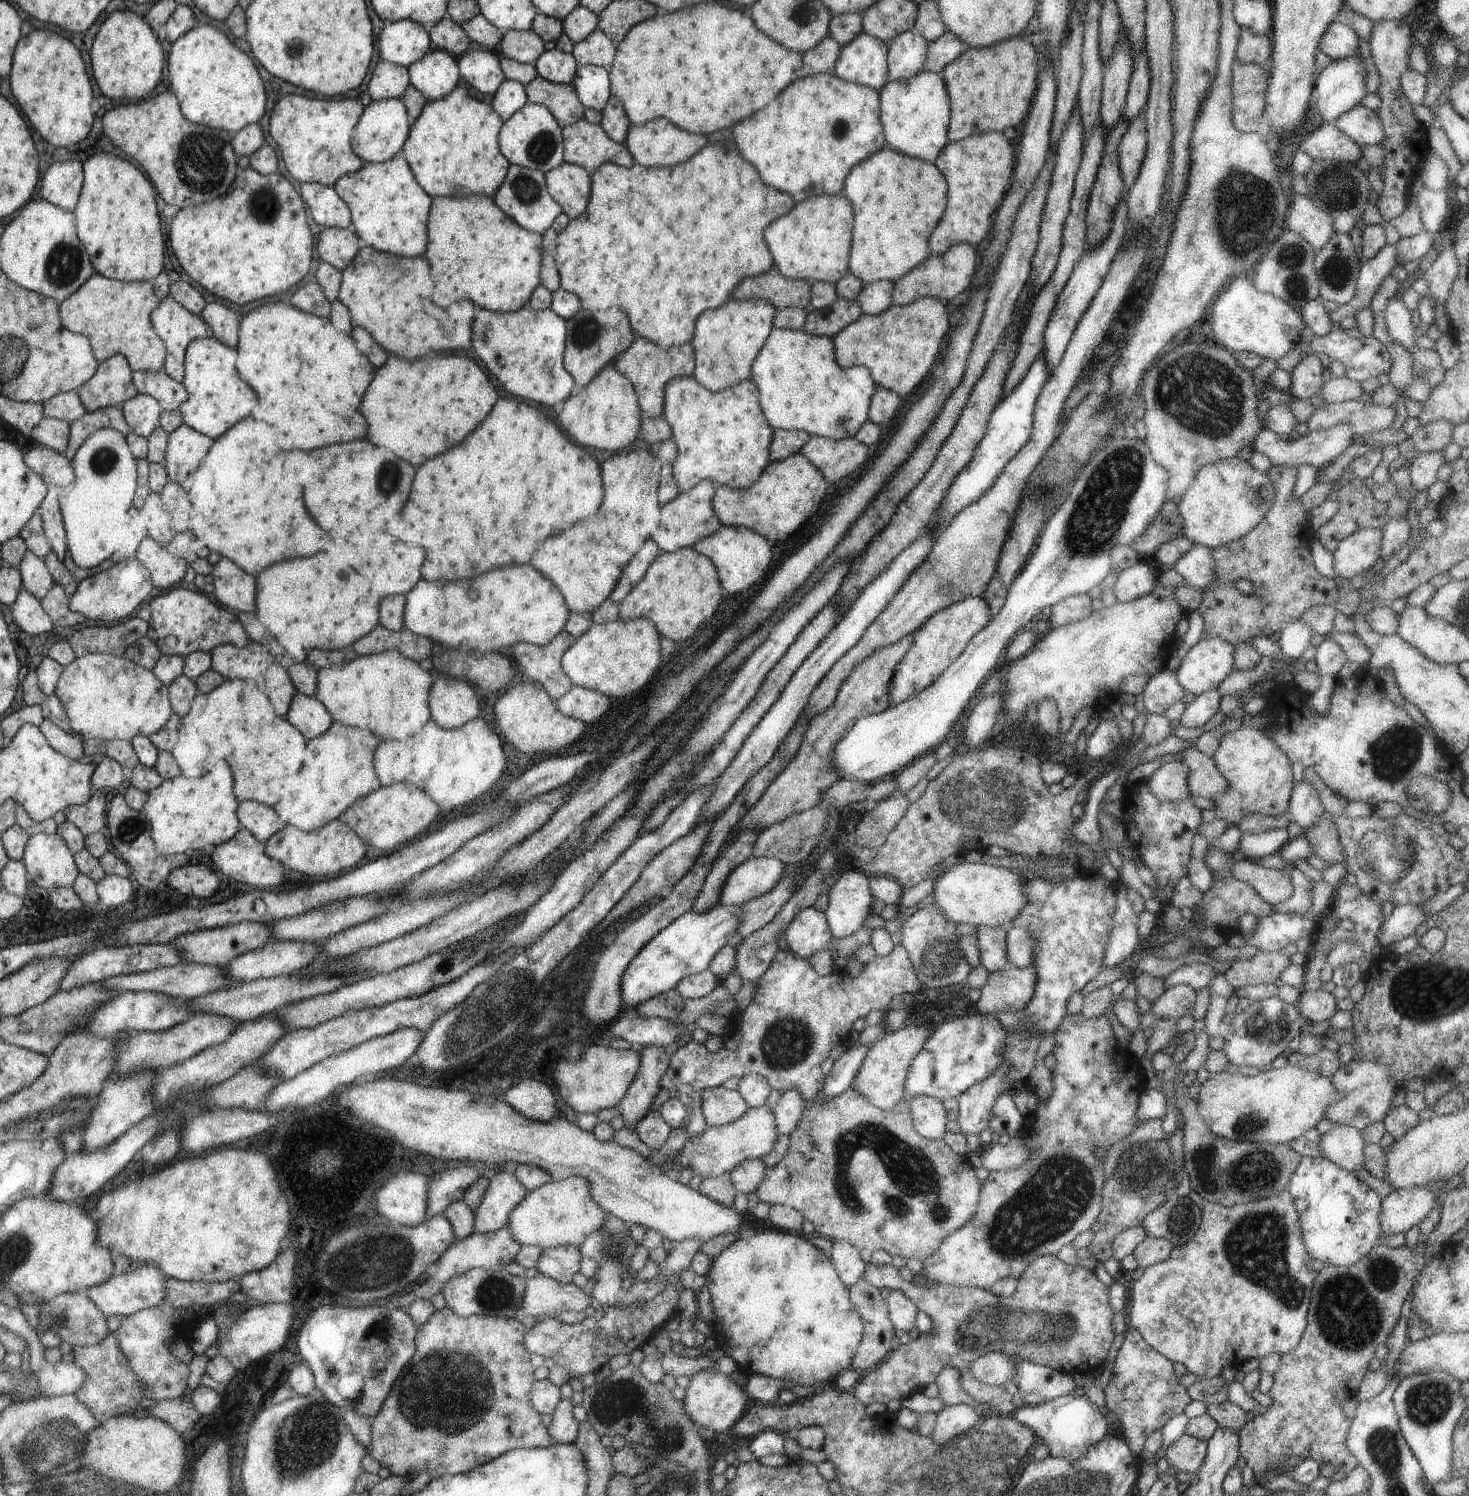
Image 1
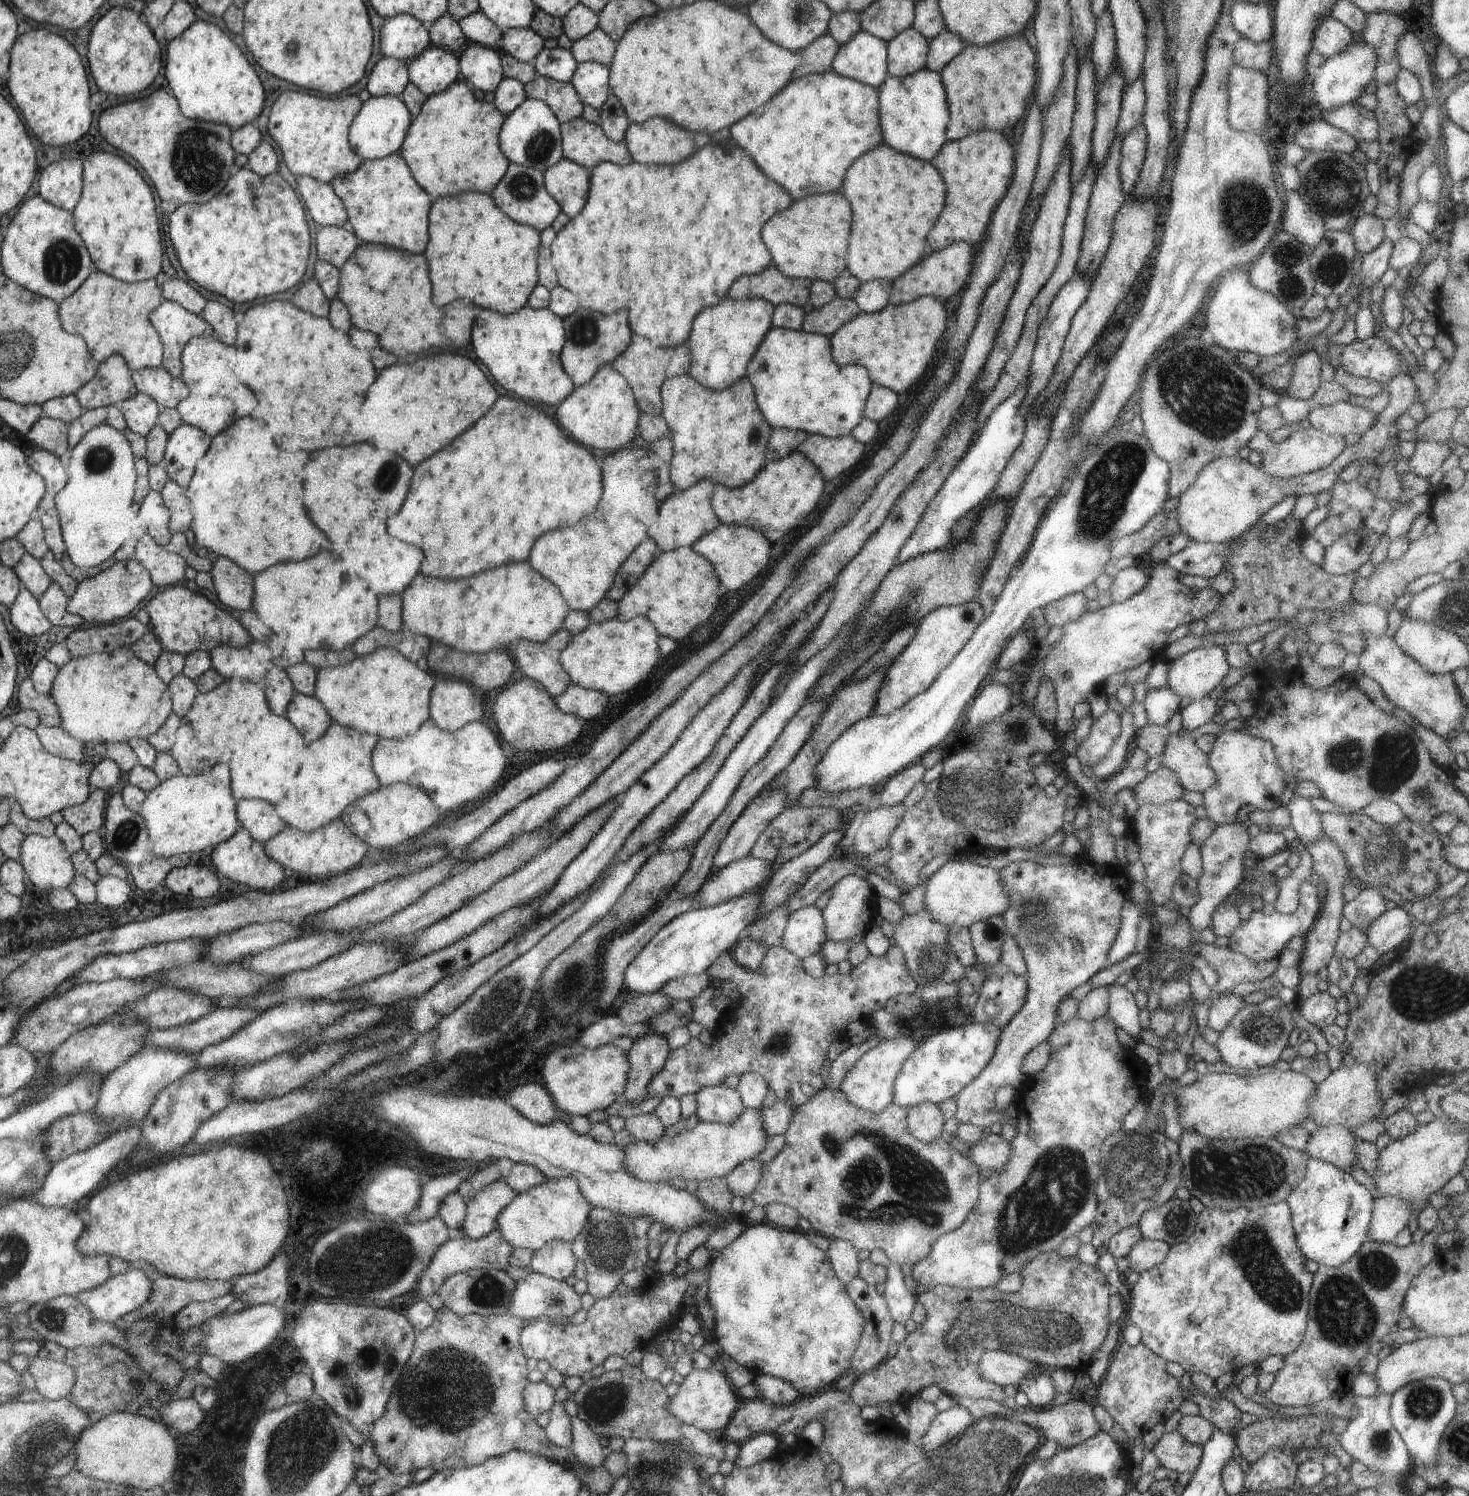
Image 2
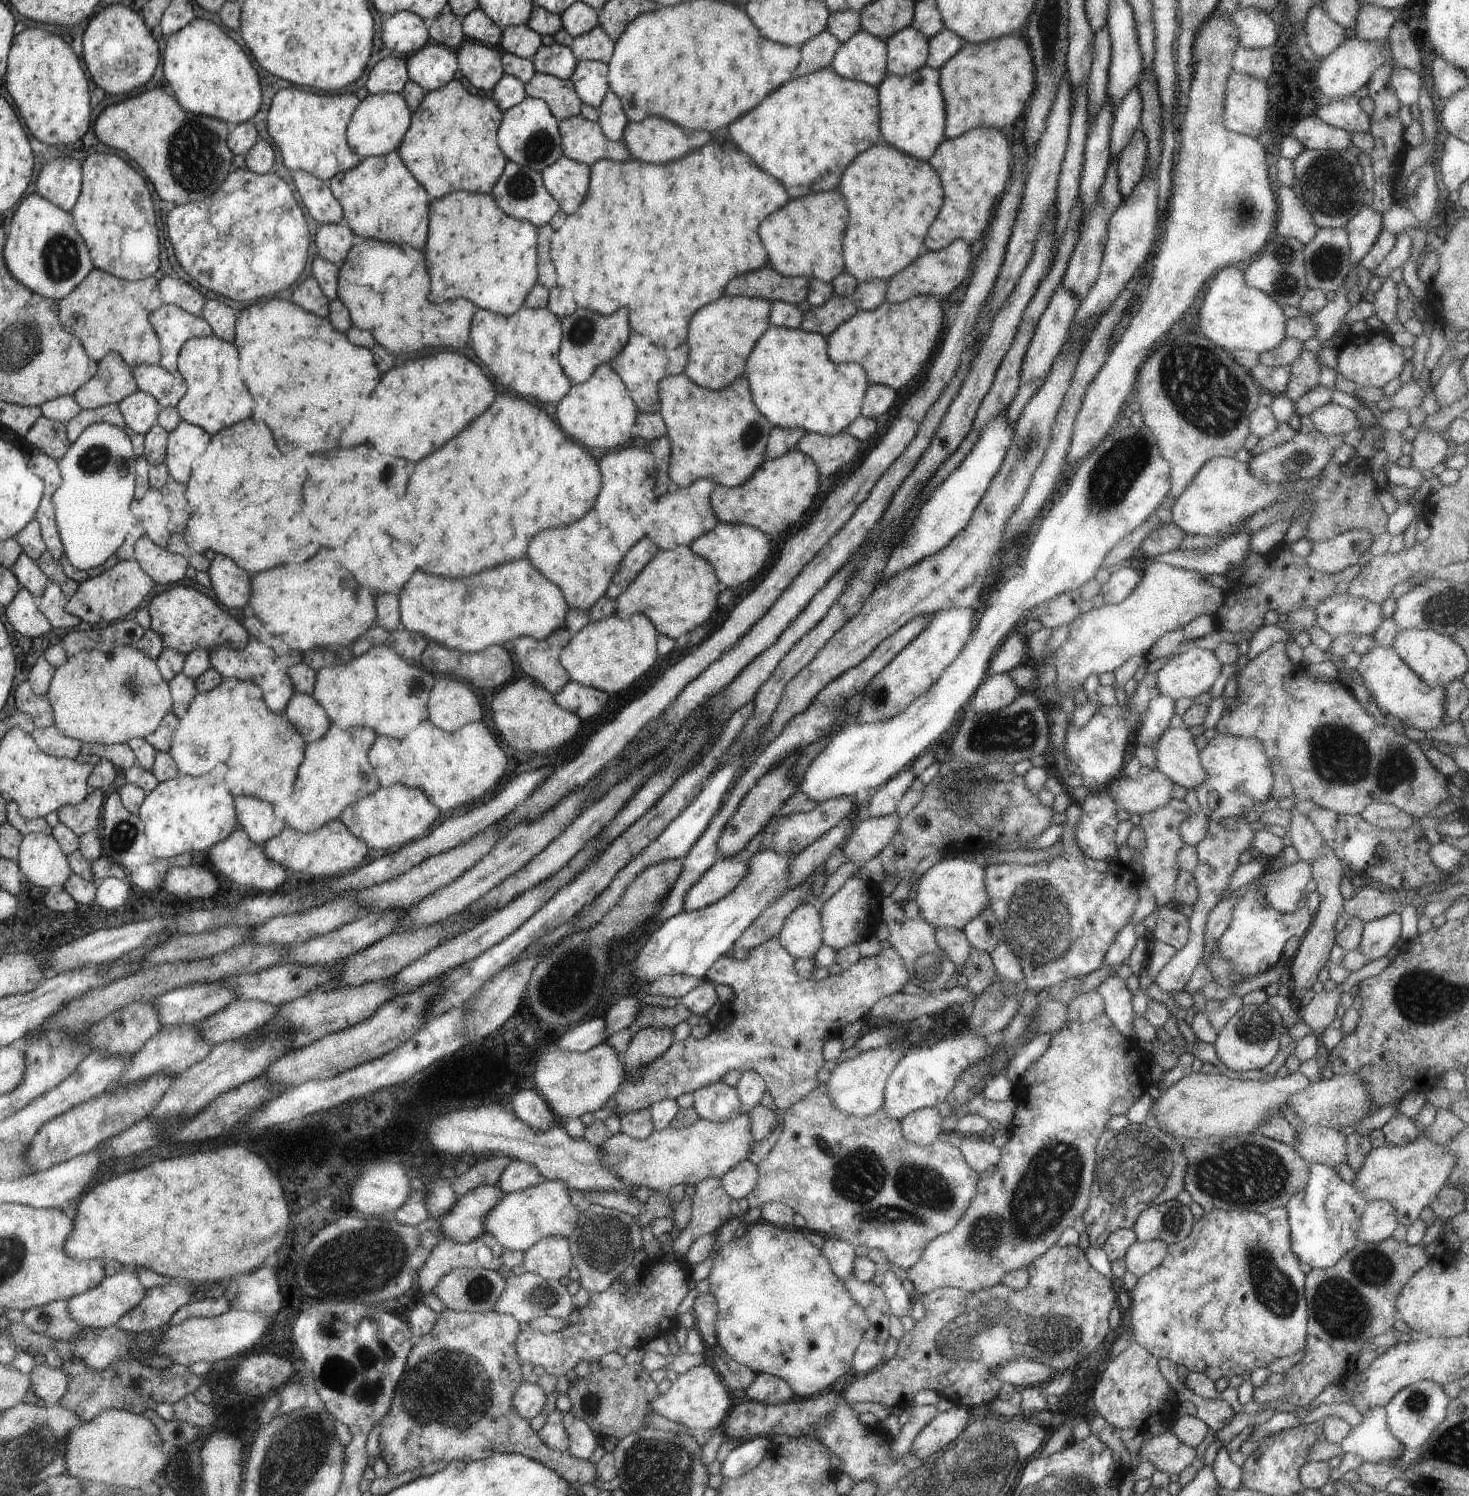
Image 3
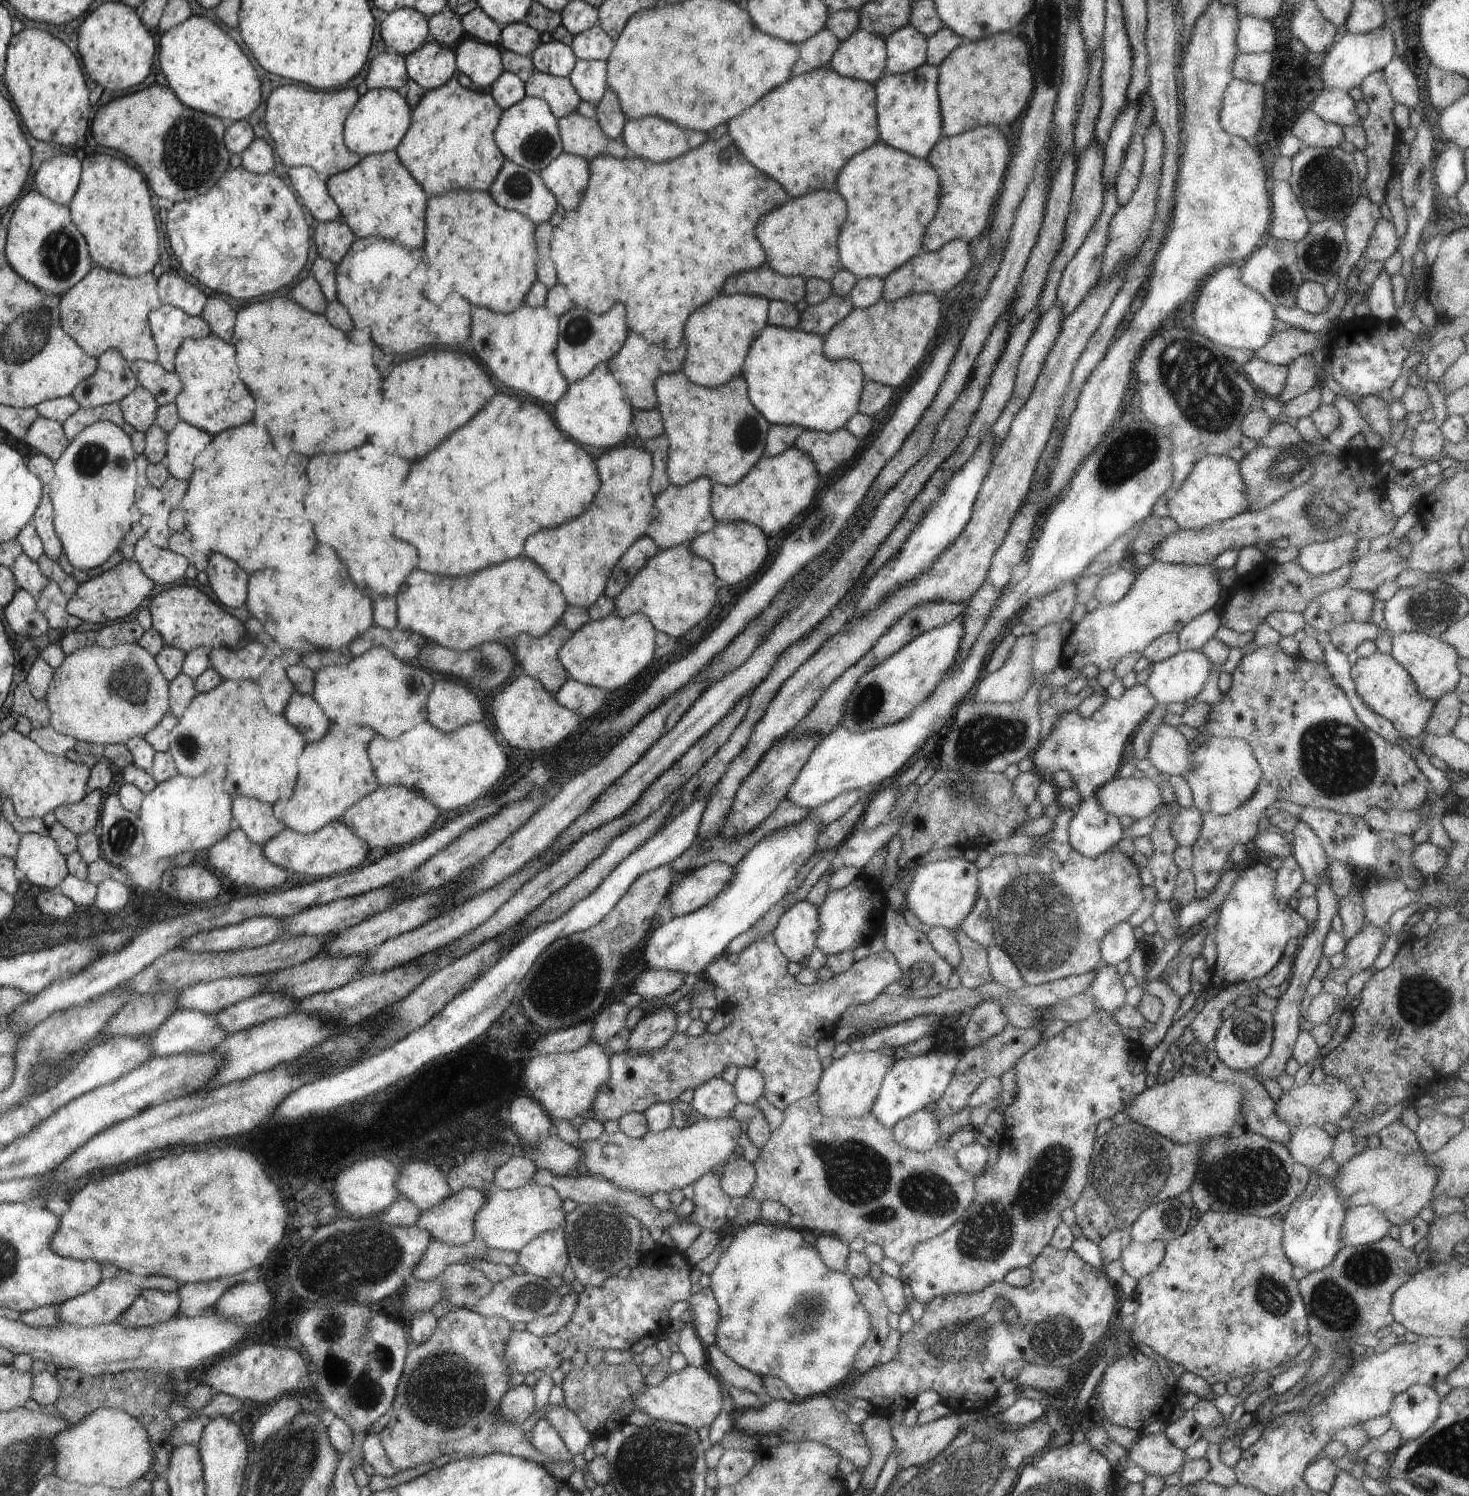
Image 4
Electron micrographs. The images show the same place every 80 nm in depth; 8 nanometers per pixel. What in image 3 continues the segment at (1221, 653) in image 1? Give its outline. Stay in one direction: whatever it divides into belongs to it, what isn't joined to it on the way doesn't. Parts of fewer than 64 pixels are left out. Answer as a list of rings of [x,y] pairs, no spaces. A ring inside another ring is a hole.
[[[1190,648],[1155,672],[1159,694],[1175,701],[1180,698],[1196,698],[1210,687],[1220,674],[1222,667],[1217,656],[1208,649]]]

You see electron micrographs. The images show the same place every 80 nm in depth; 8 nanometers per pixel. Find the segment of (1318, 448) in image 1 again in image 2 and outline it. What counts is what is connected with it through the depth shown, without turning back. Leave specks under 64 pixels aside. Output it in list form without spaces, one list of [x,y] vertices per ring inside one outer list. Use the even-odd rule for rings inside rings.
[[[1295,427],[1293,434],[1284,442],[1274,442],[1270,434],[1258,432],[1250,442],[1250,451],[1260,452],[1264,457],[1260,469],[1275,478],[1290,479],[1328,467],[1347,447],[1343,437],[1322,433],[1320,430]]]

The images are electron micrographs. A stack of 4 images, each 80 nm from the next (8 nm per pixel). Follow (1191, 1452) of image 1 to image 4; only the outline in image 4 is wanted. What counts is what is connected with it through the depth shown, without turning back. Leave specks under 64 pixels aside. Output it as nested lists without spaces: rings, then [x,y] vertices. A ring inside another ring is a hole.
[[[1164,1433],[1138,1436],[1136,1444],[1127,1450],[1127,1460],[1146,1474],[1165,1479],[1186,1462],[1184,1450],[1174,1446]]]

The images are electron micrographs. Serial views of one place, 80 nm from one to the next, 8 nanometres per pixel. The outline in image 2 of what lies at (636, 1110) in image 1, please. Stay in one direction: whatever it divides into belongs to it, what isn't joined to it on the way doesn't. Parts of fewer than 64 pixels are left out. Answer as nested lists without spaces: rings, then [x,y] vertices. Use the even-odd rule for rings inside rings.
[[[648,1032],[634,1040],[632,1048],[627,1052],[628,1060],[631,1061],[631,1072],[627,1078],[626,1094],[622,1100],[638,1104],[647,1099],[650,1080],[656,1078],[656,1074],[664,1068],[671,1052],[667,1037]]]

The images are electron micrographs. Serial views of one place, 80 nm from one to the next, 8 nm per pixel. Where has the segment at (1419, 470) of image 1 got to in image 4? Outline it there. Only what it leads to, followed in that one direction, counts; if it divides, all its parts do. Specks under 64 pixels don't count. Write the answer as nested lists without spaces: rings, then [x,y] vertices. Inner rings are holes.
[[[1422,421],[1416,426],[1415,431],[1412,439],[1413,456],[1418,456],[1423,464],[1430,460],[1438,460],[1443,456],[1442,449],[1446,440],[1441,428],[1434,421]]]

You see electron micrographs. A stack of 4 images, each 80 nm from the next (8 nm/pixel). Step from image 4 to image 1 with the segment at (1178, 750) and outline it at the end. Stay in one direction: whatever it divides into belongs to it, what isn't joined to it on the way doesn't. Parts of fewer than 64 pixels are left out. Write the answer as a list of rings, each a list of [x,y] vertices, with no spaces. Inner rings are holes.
[[[1194,746],[1180,750],[1178,760],[1192,770],[1192,774],[1188,776],[1188,789],[1191,795],[1214,802],[1216,796],[1228,790],[1228,780],[1220,774],[1214,760],[1199,752]]]

